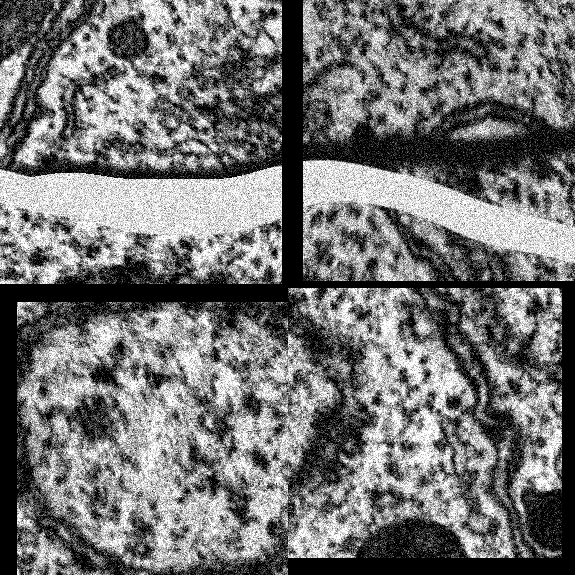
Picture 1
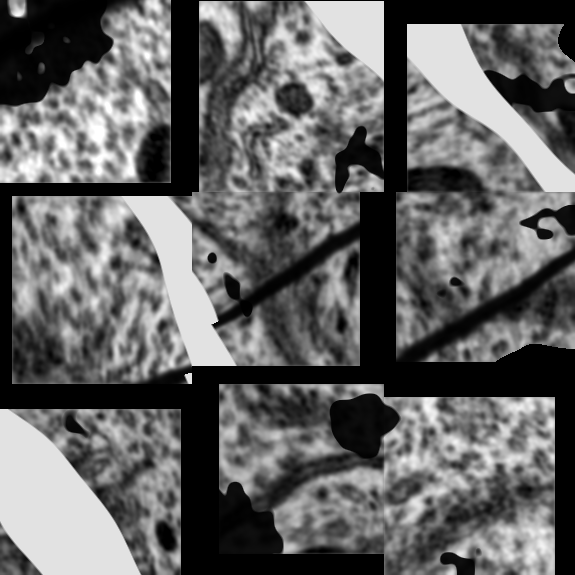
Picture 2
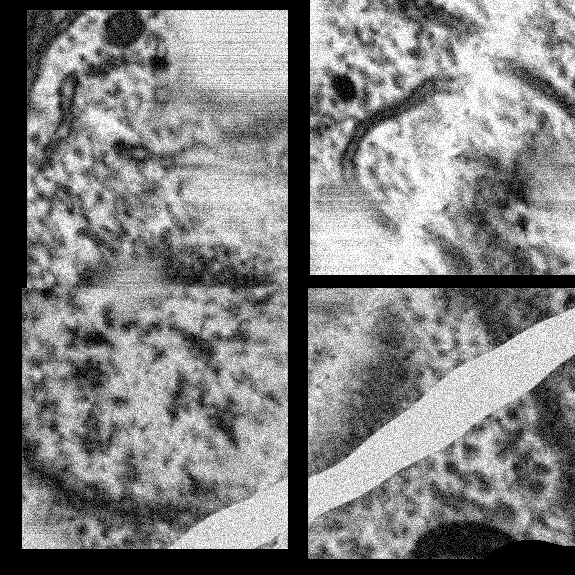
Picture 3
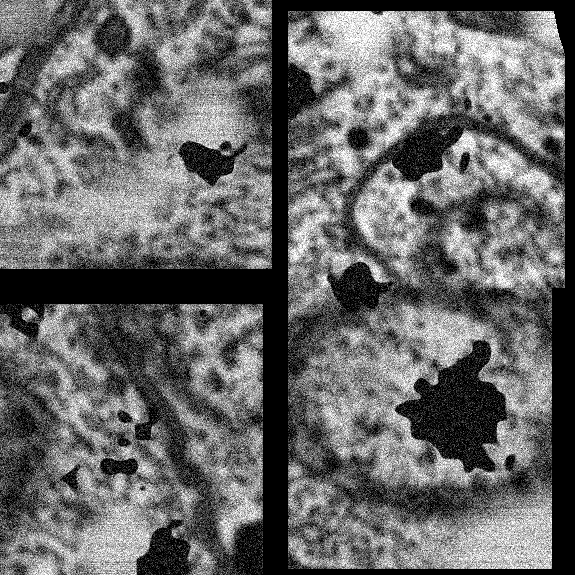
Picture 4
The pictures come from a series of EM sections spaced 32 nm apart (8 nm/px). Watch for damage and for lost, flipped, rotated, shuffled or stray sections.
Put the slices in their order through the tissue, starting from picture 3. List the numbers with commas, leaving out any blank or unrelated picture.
3, 1, 2, 4

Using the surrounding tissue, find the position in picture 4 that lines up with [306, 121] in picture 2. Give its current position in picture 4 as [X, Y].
[123, 64]

